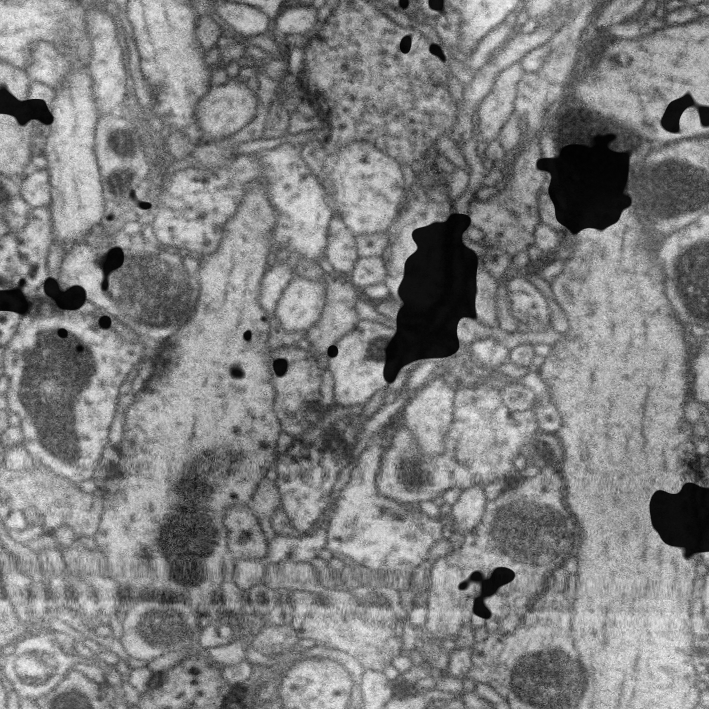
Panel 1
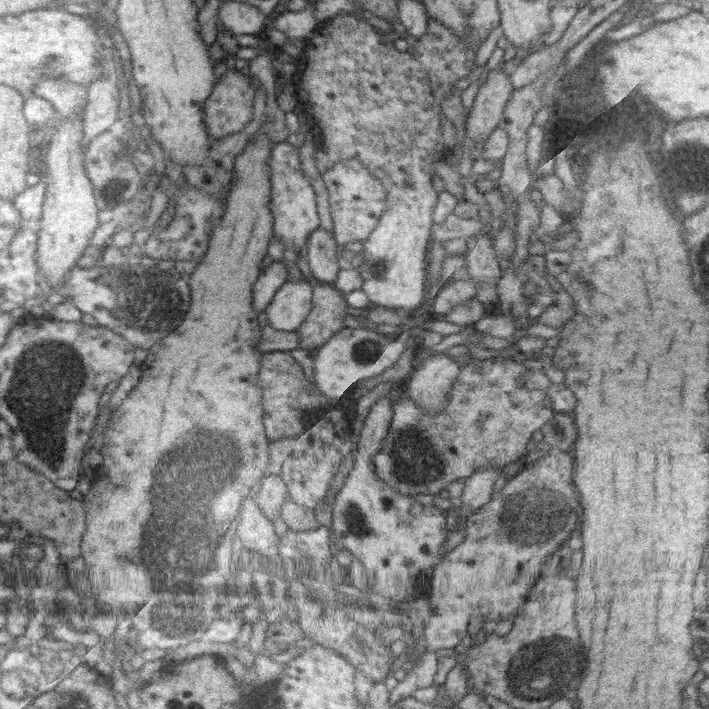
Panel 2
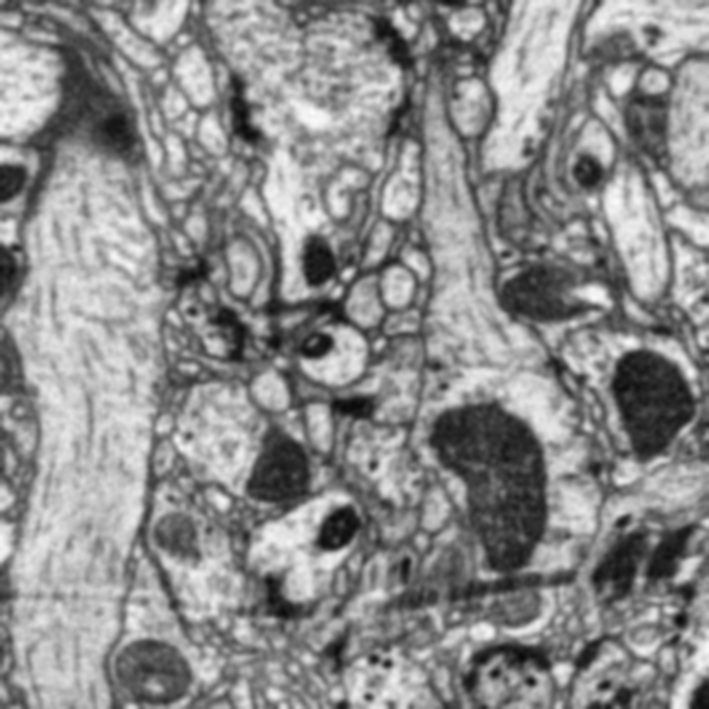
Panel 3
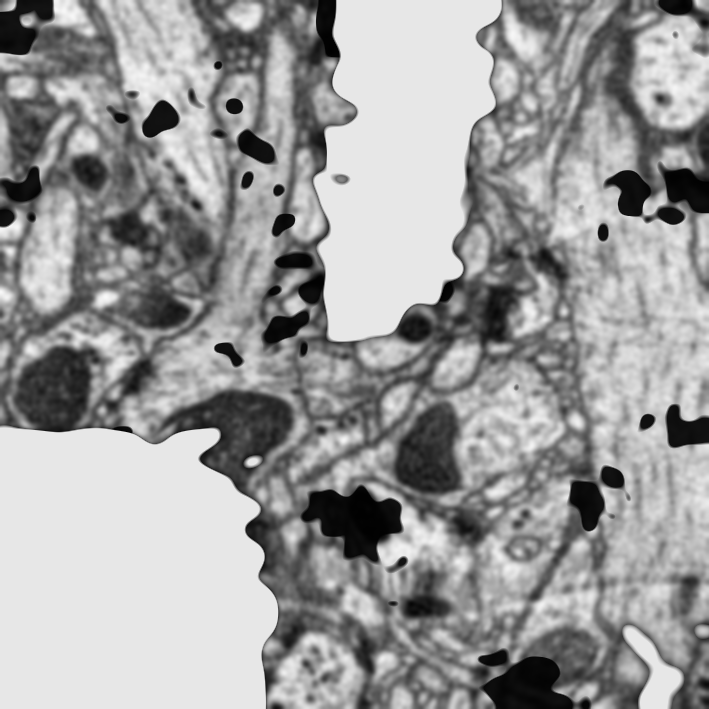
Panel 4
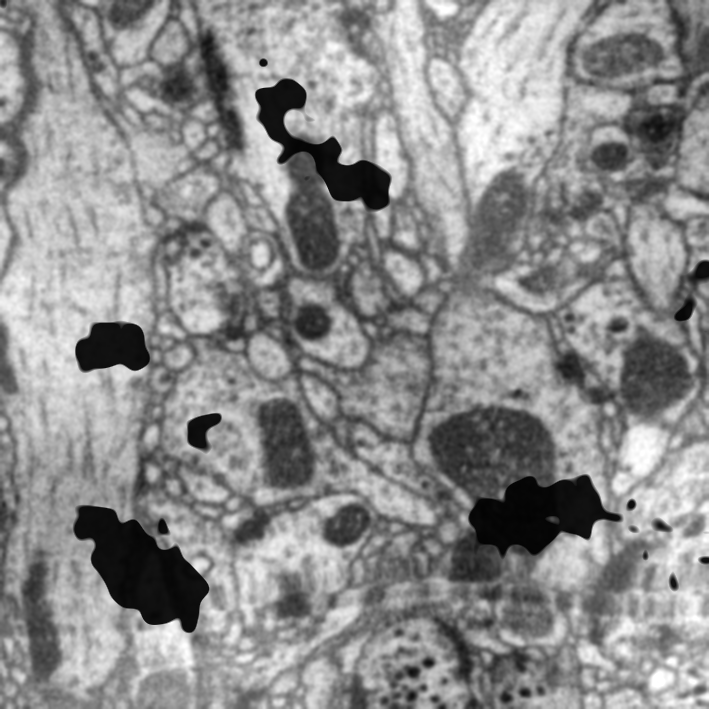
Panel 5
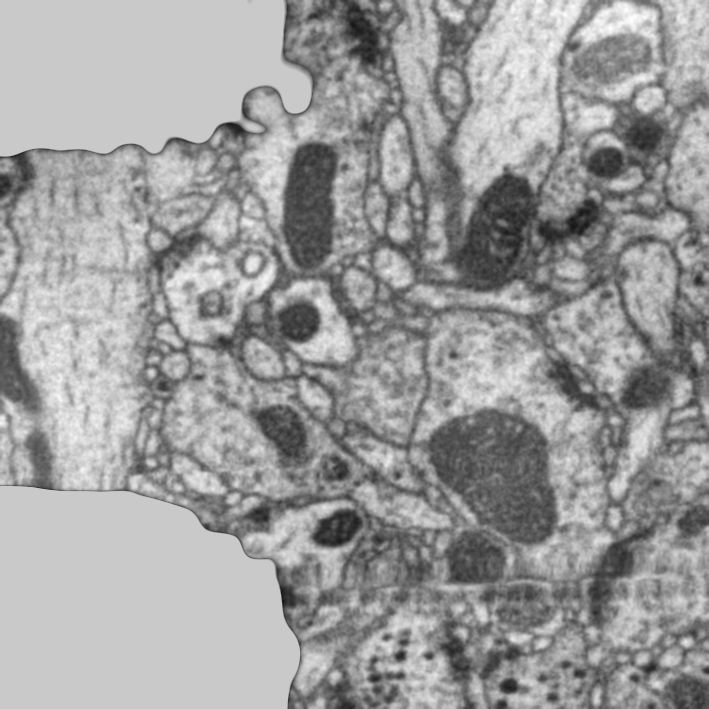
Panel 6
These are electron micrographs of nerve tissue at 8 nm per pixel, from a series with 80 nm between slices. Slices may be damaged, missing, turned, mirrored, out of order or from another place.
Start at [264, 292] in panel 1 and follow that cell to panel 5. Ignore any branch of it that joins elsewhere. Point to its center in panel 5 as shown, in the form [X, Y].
[406, 235]

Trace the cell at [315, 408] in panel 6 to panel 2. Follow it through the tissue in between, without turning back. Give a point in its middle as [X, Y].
[393, 540]

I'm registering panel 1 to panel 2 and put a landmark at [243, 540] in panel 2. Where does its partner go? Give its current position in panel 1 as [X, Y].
[235, 552]

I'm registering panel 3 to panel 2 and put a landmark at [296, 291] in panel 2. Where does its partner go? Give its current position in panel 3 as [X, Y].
[394, 279]

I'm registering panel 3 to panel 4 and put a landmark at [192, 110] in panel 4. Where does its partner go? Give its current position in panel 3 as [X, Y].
[505, 109]

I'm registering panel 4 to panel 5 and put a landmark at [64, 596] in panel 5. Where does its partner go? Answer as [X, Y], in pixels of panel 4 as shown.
[670, 550]

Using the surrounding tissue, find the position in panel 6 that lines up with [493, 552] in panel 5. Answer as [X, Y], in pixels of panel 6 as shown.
[489, 555]

